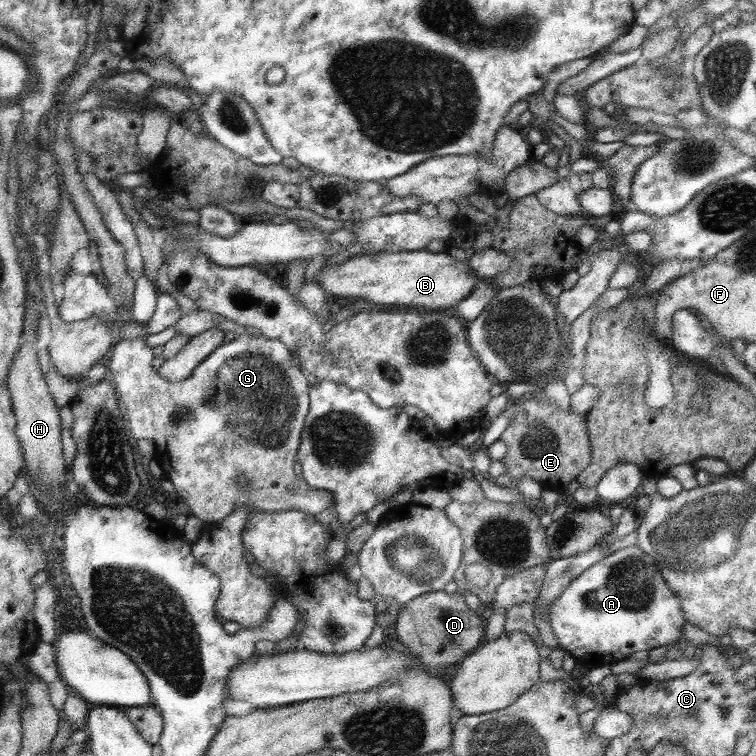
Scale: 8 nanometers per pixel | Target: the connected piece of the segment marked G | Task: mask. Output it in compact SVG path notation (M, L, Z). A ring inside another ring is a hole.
M244 332L242 335L235 335L231 342L222 343L207 358L203 359L187 378L179 382L169 382L155 371L155 365L152 363L153 353L151 347L145 345L145 338L137 337L119 341L110 347L111 356L107 362L107 370L111 374L111 384L123 414L125 416L126 430L132 441L145 439L153 442L154 454L153 461L159 465L163 476L171 482L175 489L175 494L189 506L189 514L199 518L206 524L208 522L218 521L226 517L235 507L253 507L260 512L272 512L279 510L299 510L305 514L319 514L332 506L332 495L325 491L310 489L302 479L295 477L293 473L293 463L296 460L296 453L299 447L299 438L303 422L308 410L308 391L309 383L305 379L305 373L299 365L293 361L290 350L279 341L263 338L262 336L251 337Z

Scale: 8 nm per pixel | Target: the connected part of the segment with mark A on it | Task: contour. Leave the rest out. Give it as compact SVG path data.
M629 546L622 550L617 550L607 554L601 560L598 560L595 564L588 566L575 580L570 582L570 585L563 590L563 592L551 603L550 611L548 614L548 624L557 640L559 649L570 654L576 663L579 663L589 669L593 667L603 666L605 664L611 664L619 660L625 660L633 652L637 650L651 650L658 646L666 646L667 644L677 643L683 639L682 628L684 624L684 618L682 610L679 606L677 597L671 592L671 589L665 584L663 577L660 575L660 570L654 564L654 560L643 552L640 552L635 546Z

